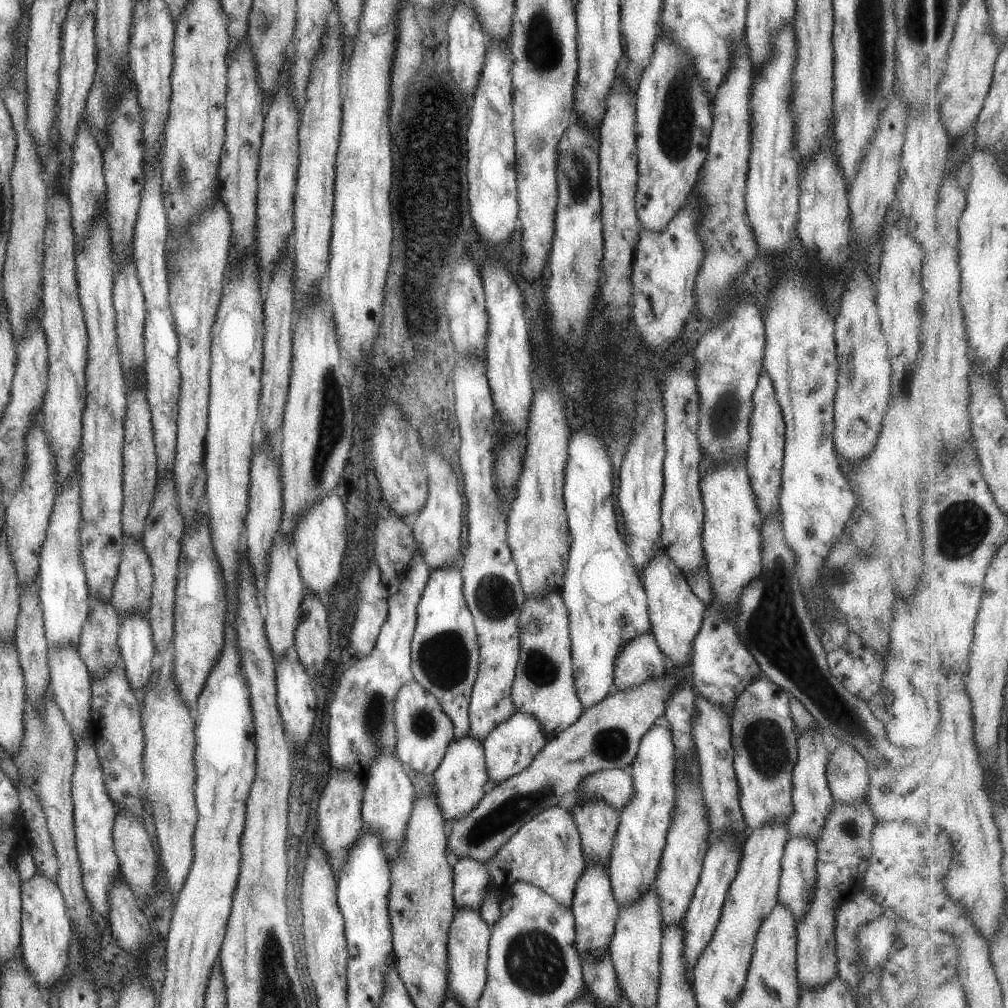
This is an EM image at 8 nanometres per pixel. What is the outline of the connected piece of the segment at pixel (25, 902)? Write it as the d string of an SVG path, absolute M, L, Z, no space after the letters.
M37 870L21 884L21 955L27 972L37 980L42 994L63 975L67 964L67 946L71 942L72 926L59 886L41 876Z

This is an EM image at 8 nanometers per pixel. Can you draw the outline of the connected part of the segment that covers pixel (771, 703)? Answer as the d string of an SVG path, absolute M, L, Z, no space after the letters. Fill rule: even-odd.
M765 675L749 683L734 700L730 717L730 743L738 784L738 803L749 831L770 819L786 819L792 813L790 772L796 761L797 733L790 715L790 694Z

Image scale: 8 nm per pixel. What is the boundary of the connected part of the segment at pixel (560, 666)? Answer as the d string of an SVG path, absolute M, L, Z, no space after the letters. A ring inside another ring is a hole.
M546 591L544 595L526 597L517 619L519 654L514 668L514 679L510 686L510 697L515 712L534 716L542 733L551 736L571 726L584 711L577 698L573 682L567 613L560 593Z

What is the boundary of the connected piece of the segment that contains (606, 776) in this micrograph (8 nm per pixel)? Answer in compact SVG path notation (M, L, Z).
M629 768L598 770L584 777L581 799L601 799L619 812L634 794Z

